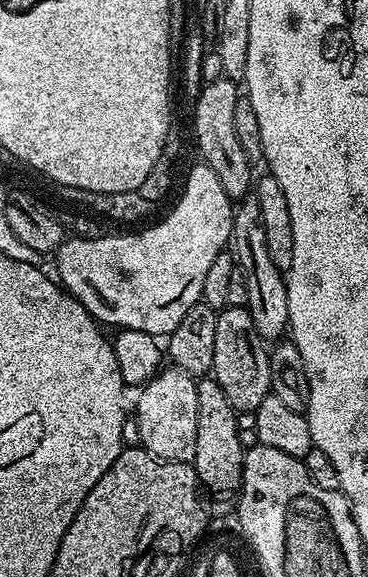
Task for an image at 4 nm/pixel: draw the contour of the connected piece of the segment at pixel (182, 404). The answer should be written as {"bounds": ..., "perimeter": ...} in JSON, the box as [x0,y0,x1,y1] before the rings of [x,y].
{"bounds":[135,367,199,462],"perimeter":[[[176,367],[162,368],[150,381],[140,386],[135,416],[139,423],[141,448],[162,461],[192,462],[195,435],[199,431],[199,399],[194,374]]]}

